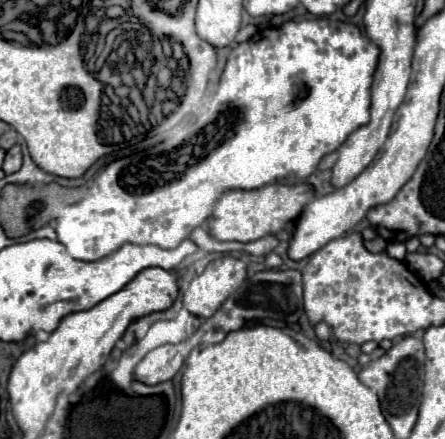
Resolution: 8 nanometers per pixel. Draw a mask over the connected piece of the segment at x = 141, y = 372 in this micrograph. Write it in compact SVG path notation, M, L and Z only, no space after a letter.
M190 338L180 344L164 344L152 352L148 352L144 356L144 360L134 368L134 374L132 374L134 380L138 380L146 386L154 386L154 384L172 380L196 344L198 344L198 340Z

